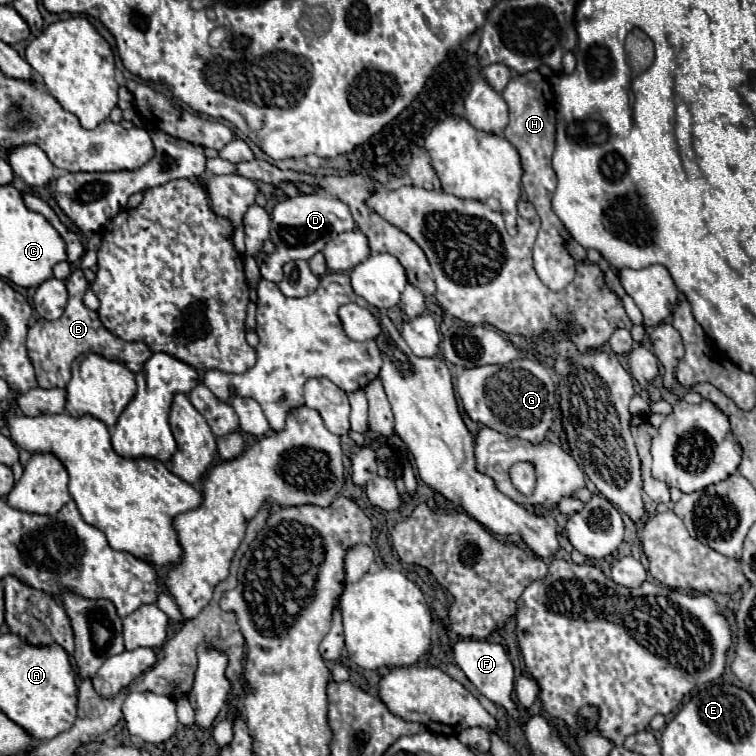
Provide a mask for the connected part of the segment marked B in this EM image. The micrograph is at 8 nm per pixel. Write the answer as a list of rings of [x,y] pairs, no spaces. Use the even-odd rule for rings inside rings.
[[[75,267],[71,271],[65,285],[69,289],[69,303],[67,303],[65,313],[57,321],[37,319],[35,325],[29,327],[27,349],[29,349],[29,357],[33,361],[33,367],[35,367],[39,387],[43,387],[43,389],[67,387],[67,383],[71,379],[71,363],[83,353],[97,353],[105,359],[127,365],[127,369],[133,373],[139,373],[143,369],[145,361],[153,355],[151,349],[145,343],[129,343],[129,341],[121,341],[119,337],[111,335],[99,321],[97,311],[91,311],[83,305],[83,293],[87,289],[87,279],[79,267]]]

